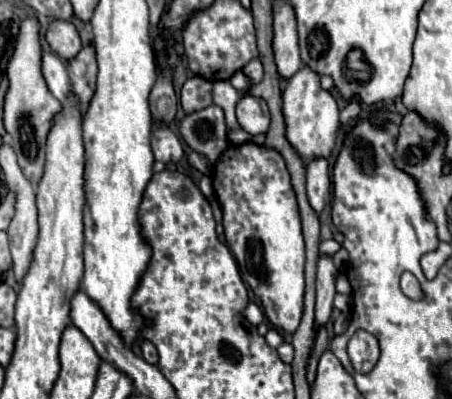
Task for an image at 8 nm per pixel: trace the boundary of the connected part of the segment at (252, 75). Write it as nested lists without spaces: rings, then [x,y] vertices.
[[[258,58],[250,60],[250,64],[246,64],[242,68],[242,72],[252,80],[252,84],[258,84],[262,80],[262,76],[264,76],[264,68],[262,68],[262,62]]]

